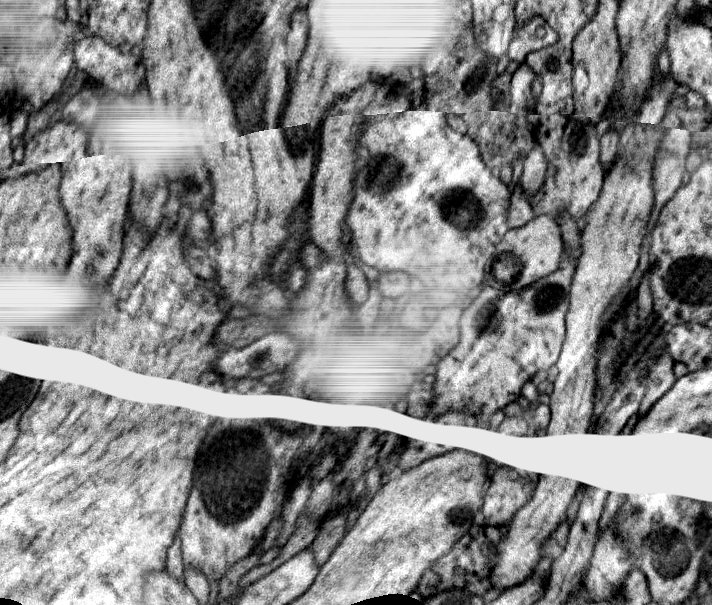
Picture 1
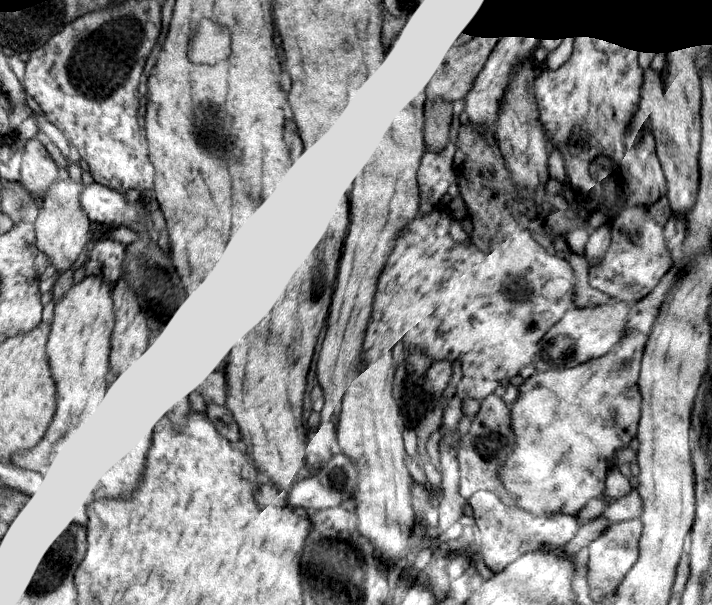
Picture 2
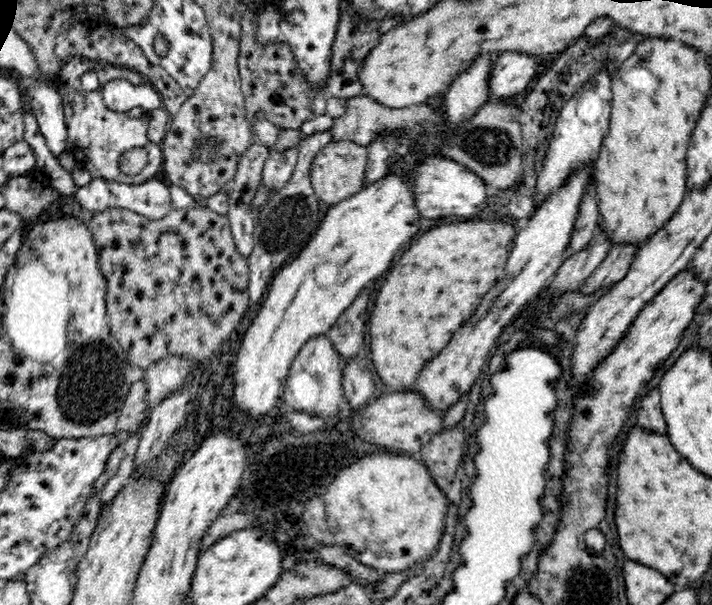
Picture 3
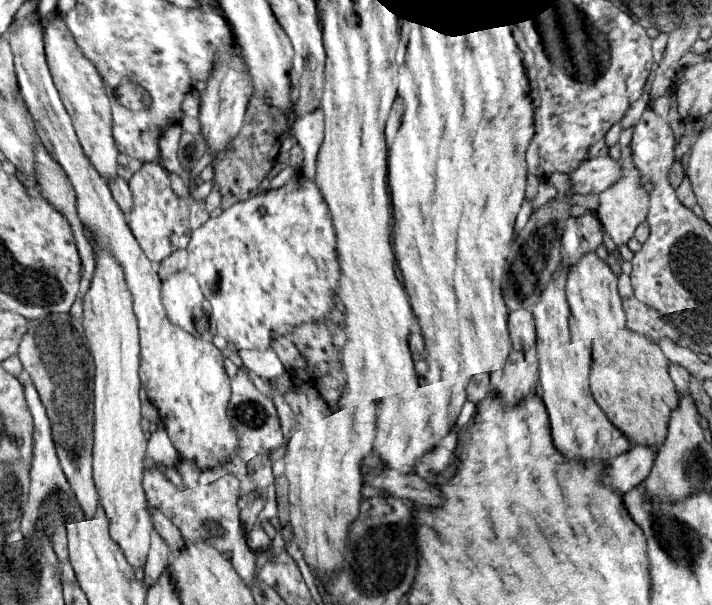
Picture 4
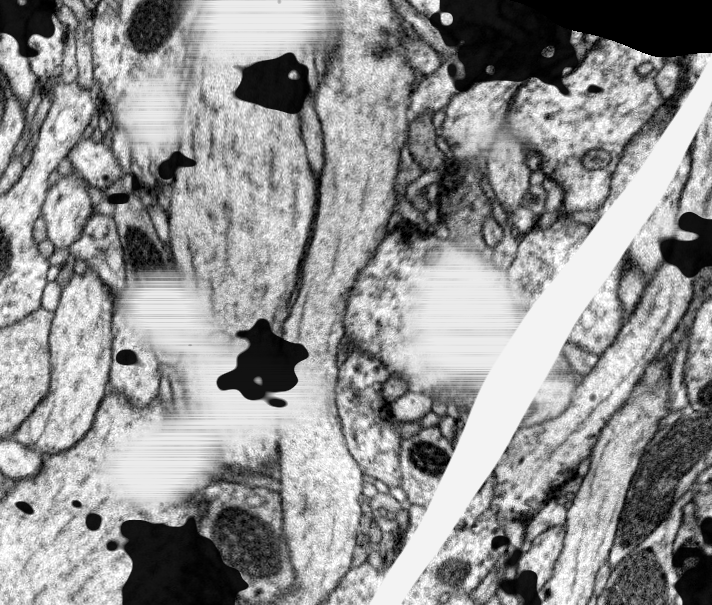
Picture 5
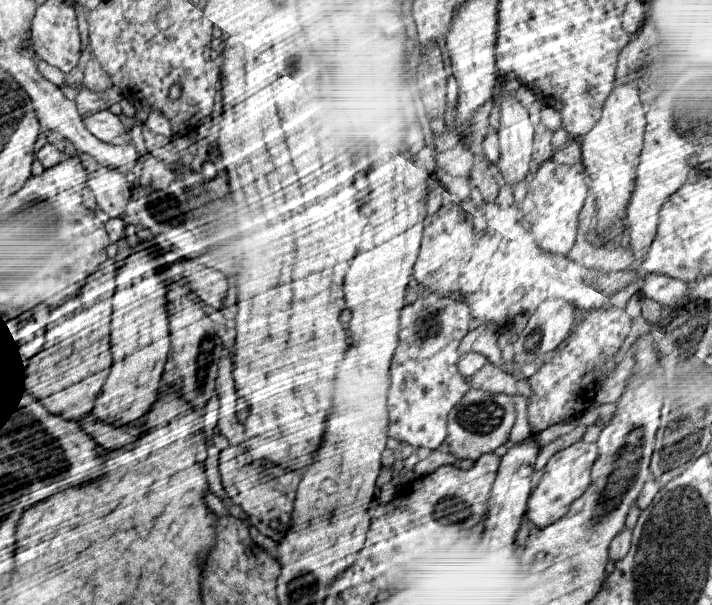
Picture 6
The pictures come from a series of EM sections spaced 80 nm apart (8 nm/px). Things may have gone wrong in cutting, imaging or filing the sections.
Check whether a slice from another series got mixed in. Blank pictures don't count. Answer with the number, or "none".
3

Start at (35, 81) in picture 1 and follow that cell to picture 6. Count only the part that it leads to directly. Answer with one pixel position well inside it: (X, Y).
(111, 190)

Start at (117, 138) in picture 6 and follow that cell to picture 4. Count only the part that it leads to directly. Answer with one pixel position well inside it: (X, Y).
(593, 175)

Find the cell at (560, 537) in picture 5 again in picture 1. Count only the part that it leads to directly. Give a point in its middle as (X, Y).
(510, 488)

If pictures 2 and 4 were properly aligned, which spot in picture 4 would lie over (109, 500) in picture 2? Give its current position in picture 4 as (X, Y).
(593, 456)

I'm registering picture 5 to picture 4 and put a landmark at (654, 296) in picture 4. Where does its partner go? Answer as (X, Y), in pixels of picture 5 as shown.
(22, 301)

